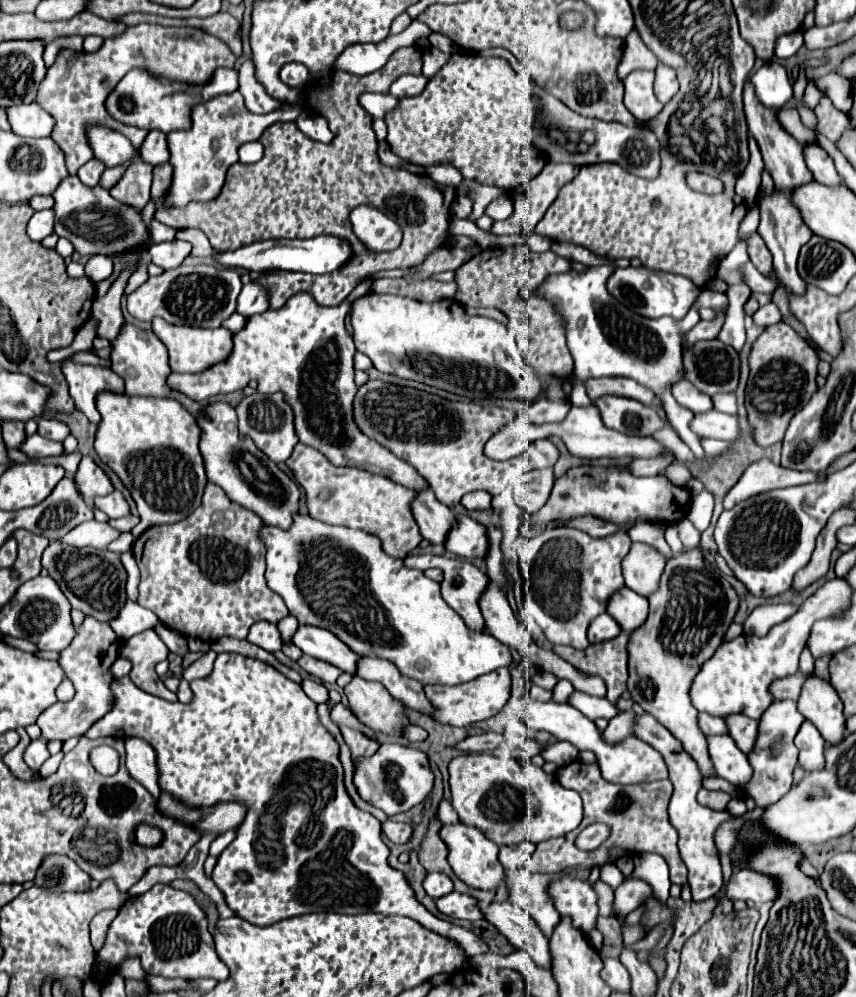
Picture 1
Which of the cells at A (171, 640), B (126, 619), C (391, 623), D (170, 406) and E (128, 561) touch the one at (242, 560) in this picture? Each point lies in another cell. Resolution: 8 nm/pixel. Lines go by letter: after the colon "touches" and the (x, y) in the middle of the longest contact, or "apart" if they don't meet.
A: touches (172, 629)
B: touches (149, 609)
C: touches (279, 596)
D: touches (181, 519)
E: touches (139, 573)

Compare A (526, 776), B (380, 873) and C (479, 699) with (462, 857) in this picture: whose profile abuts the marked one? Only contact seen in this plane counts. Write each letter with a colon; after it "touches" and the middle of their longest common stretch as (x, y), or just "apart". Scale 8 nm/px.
A: touches (482, 832)
B: apart
C: apart

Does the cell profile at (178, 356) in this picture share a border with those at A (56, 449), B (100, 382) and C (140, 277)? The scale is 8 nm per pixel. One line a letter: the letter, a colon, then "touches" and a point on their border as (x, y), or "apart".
A: apart
B: apart
C: apart

